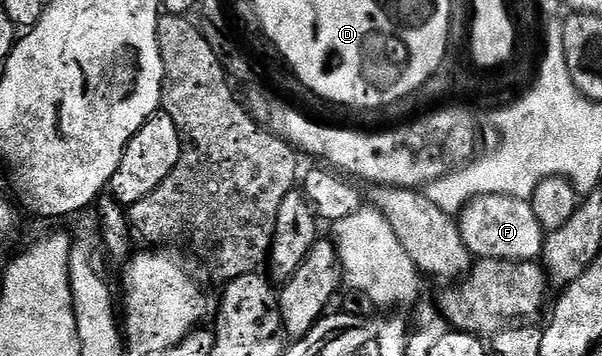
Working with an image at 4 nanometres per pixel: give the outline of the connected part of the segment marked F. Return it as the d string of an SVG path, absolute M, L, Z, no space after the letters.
M479 196L458 214L462 242L473 257L482 260L535 261L543 253L545 231L534 218L531 203L513 196Z

